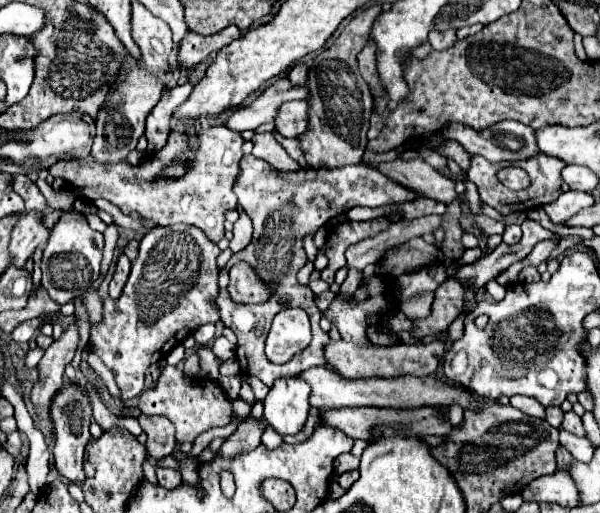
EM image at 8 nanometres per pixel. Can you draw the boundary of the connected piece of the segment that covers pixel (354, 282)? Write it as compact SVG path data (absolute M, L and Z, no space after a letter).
M348 268L348 278L346 278L344 284L340 286L338 298L348 300L348 296L352 296L352 292L360 286L360 282L362 282L362 272L358 272L358 270L354 270L354 268Z

